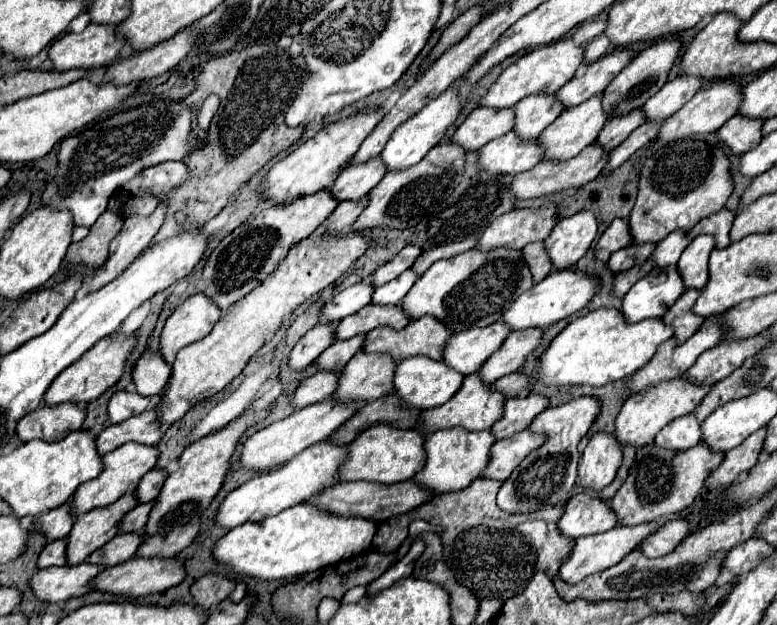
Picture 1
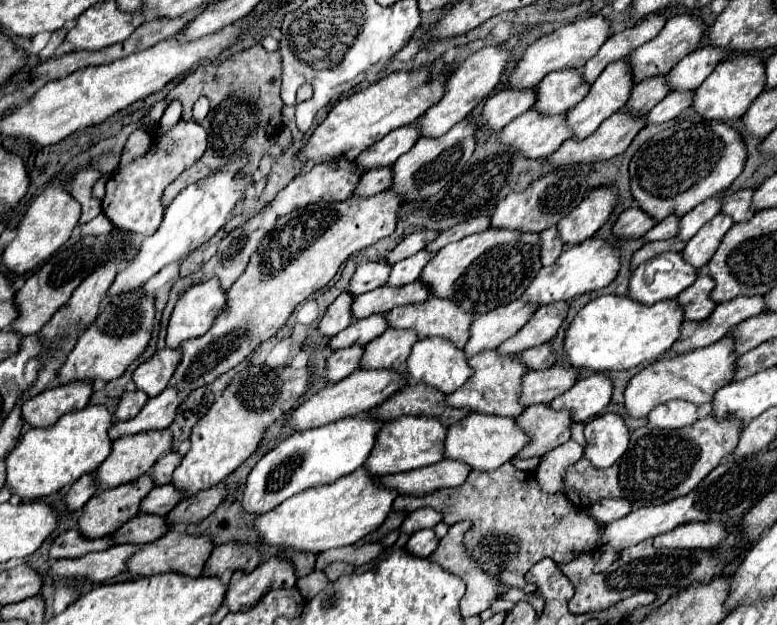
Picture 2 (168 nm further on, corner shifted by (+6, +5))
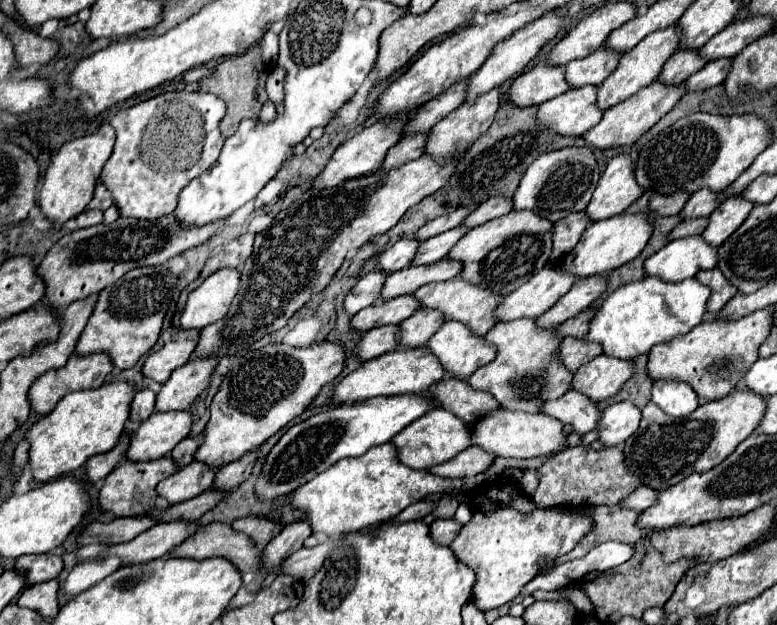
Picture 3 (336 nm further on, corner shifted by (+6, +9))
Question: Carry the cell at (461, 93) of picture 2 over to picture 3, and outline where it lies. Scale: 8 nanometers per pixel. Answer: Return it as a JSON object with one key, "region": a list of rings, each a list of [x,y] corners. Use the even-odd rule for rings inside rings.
{"region":[[[563,8],[551,10],[549,14],[543,14],[539,20],[535,20],[535,22],[527,24],[525,28],[517,30],[511,38],[499,42],[499,44],[495,46],[493,54],[485,60],[485,64],[469,78],[467,102],[473,102],[479,94],[489,92],[491,88],[495,88],[495,86],[507,82],[509,78],[513,78],[513,76],[517,76],[517,74],[521,74],[523,68],[539,54],[539,50],[541,50],[545,44],[549,44],[549,42],[559,34],[559,30],[567,24],[567,18],[569,18],[569,12],[567,12],[567,10],[563,10]]]}

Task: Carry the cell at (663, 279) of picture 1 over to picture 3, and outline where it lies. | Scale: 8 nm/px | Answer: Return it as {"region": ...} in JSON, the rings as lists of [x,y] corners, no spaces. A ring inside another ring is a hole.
{"region":[[[687,236],[671,240],[659,252],[645,260],[647,276],[659,276],[665,282],[679,282],[693,278],[701,270],[717,266],[717,248],[707,244],[701,236]]]}

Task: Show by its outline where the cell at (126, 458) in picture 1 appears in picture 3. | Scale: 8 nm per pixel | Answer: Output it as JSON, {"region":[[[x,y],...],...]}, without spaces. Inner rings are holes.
{"region":[[[153,412],[153,416],[141,422],[141,428],[133,434],[127,460],[145,462],[167,456],[177,442],[189,436],[193,416],[183,412]]]}

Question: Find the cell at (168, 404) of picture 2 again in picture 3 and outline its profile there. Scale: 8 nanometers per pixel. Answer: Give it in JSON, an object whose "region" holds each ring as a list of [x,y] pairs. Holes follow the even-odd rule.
{"region":[[[189,360],[185,366],[177,368],[167,382],[163,382],[161,392],[157,394],[155,408],[161,412],[167,410],[187,410],[195,398],[209,388],[211,374],[217,366],[217,360]]]}

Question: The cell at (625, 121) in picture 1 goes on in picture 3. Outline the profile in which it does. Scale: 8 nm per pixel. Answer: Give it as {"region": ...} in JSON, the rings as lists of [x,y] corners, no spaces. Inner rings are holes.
{"region":[[[677,50],[673,58],[665,64],[659,80],[665,84],[681,84],[685,78],[695,74],[707,60],[699,54],[699,50]]]}

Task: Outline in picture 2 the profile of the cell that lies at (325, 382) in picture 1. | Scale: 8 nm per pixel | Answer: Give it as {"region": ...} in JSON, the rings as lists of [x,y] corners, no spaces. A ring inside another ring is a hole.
{"region":[[[353,346],[353,348],[343,348],[343,350],[333,352],[325,364],[325,374],[323,374],[325,382],[327,384],[341,382],[351,372],[355,372],[359,368],[359,360],[363,354],[361,350],[363,350],[363,346]]]}

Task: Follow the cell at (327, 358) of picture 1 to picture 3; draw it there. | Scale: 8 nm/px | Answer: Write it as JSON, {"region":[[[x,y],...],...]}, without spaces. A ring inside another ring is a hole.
{"region":[[[397,296],[395,300],[387,300],[359,310],[353,316],[351,324],[355,330],[371,330],[385,324],[401,324],[415,310],[417,310],[417,300],[413,300],[413,296]]]}

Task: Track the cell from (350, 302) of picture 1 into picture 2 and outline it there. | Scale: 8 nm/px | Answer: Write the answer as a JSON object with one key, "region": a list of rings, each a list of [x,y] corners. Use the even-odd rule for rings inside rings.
{"region":[[[377,260],[377,262],[365,262],[357,268],[357,272],[353,274],[353,278],[349,280],[347,292],[355,298],[359,294],[371,292],[379,286],[383,286],[387,282],[391,266],[385,264],[385,260]]]}

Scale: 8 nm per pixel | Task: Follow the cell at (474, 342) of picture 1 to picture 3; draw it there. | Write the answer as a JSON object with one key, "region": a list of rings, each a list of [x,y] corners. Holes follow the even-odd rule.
{"region":[[[549,262],[537,276],[527,280],[521,288],[507,294],[497,308],[497,320],[509,322],[523,316],[545,314],[561,296],[573,288],[575,280],[569,272],[561,272],[555,262]]]}

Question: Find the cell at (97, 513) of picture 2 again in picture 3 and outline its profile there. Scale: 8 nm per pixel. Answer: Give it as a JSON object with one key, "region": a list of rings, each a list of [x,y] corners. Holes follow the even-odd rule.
{"region":[[[171,456],[159,458],[159,460],[149,460],[149,462],[131,462],[131,460],[123,460],[107,478],[105,484],[99,492],[99,506],[107,512],[113,512],[115,516],[123,518],[123,516],[141,516],[147,514],[153,506],[155,506],[155,486],[165,480],[167,476],[171,476],[173,472],[177,472],[175,462],[171,460]]]}

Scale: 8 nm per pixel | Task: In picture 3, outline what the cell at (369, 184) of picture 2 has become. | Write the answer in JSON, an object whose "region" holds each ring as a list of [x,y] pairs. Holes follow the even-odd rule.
{"region":[[[417,132],[413,136],[405,136],[397,146],[393,146],[387,152],[383,168],[389,170],[389,168],[395,168],[399,164],[419,158],[425,152],[425,136],[429,136],[429,132]]]}

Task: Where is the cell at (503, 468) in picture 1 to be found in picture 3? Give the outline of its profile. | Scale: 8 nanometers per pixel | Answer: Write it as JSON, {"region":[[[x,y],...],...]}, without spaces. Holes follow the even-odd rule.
{"region":[[[567,392],[559,400],[551,400],[543,406],[543,412],[561,420],[563,424],[569,424],[575,432],[587,434],[597,426],[597,420],[601,418],[599,404],[593,404],[587,396],[581,396],[579,392]]]}

